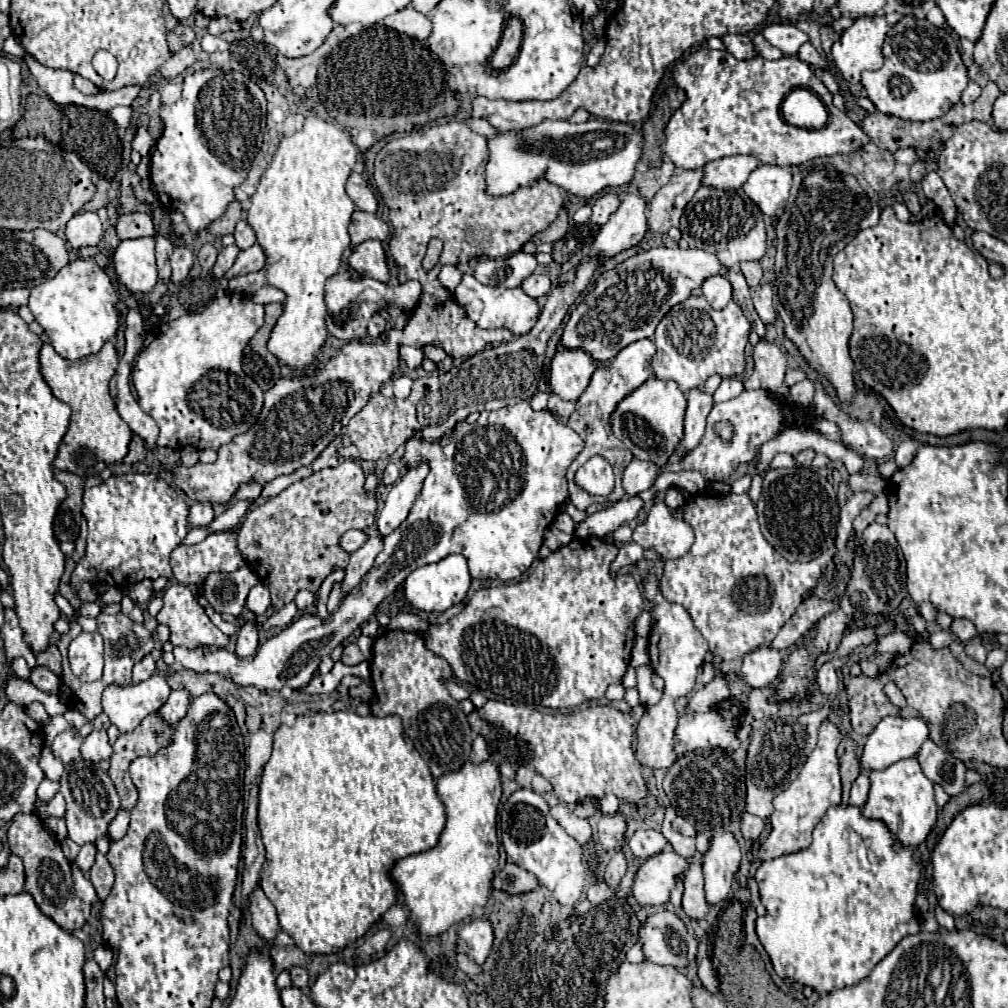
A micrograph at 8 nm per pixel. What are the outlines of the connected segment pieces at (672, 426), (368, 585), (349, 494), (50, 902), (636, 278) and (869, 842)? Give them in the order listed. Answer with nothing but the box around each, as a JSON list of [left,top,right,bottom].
[[610,377,686,465],[174,401,584,691],[238,459,376,613],[8,813,90,931],[562,247,728,363],[754,805,922,993]]

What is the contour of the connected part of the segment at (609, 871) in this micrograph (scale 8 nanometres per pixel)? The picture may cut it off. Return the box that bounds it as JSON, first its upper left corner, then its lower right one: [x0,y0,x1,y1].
[604,851,626,887]

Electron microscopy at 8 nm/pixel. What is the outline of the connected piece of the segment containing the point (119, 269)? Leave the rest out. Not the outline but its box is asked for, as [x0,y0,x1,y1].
[114,237,158,293]

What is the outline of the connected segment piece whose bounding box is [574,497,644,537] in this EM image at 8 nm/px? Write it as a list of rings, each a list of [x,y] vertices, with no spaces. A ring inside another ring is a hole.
[[[640,497],[620,499],[618,503],[588,515],[578,525],[578,531],[574,535],[578,535],[578,537],[604,537],[606,533],[616,531],[626,521],[632,521],[638,515],[638,511],[642,509],[642,505],[644,503],[640,501]]]

